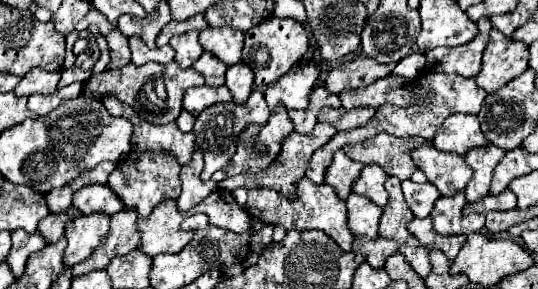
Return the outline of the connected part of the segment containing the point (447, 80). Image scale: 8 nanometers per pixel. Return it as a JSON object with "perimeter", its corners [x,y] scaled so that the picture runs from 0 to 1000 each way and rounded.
{"perimeter":[[[788,253],[784,260],[784,287],[773,308],[777,343],[758,363],[758,370],[732,370],[732,363],[710,363],[699,377],[699,398],[691,405],[691,419],[684,419],[677,439],[654,446],[654,453],[632,453],[617,474],[617,488],[610,488],[606,502],[599,502],[595,516],[587,516],[587,529],[576,550],[576,571],[569,585],[569,612],[584,633],[599,633],[602,626],[602,592],[617,557],[621,522],[636,516],[639,502],[662,502],[673,495],[680,481],[691,481],[703,460],[725,460],[736,474],[784,474],[784,481],[803,481],[810,467],[810,453],[818,446],[818,433],[825,426],[825,412],[833,398],[844,391],[888,391],[903,329],[900,308],[892,308],[885,294],[881,273],[866,273],[855,260],[829,260],[829,253]]]}

